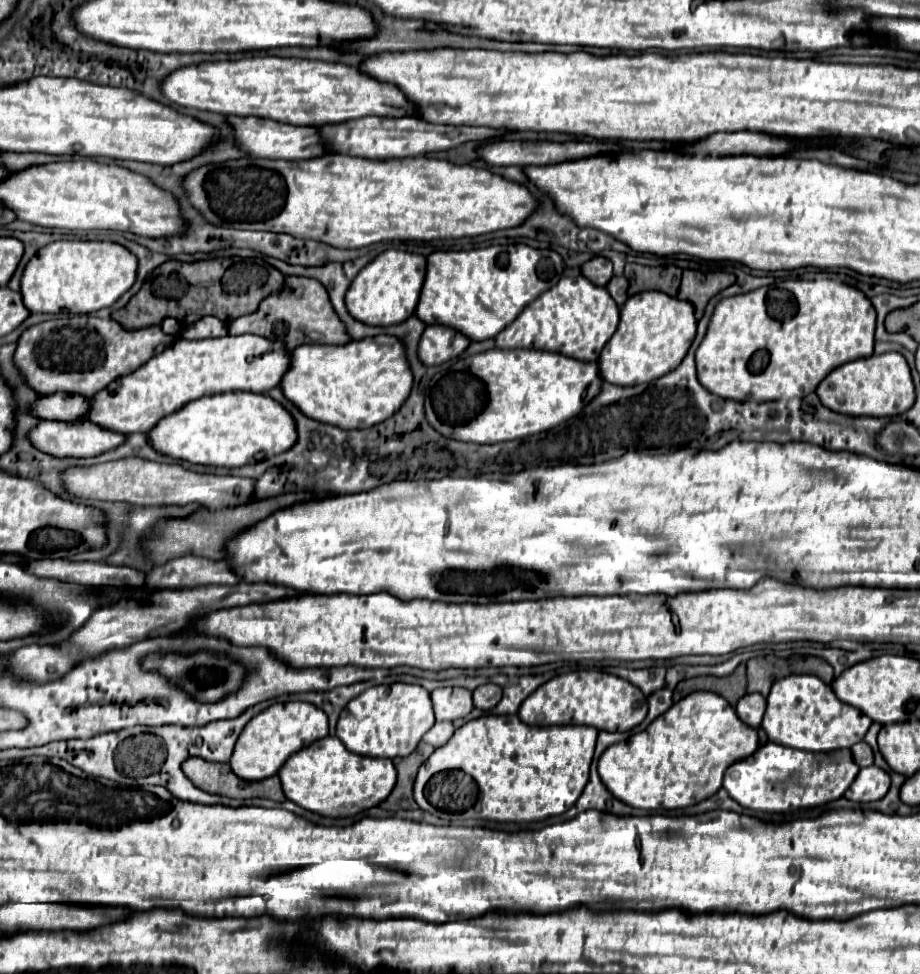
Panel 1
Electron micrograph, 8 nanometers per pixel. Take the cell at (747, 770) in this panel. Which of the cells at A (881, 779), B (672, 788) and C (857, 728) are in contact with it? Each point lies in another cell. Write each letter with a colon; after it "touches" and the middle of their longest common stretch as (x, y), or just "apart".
A: touches (851, 783)
B: touches (736, 761)
C: touches (805, 750)

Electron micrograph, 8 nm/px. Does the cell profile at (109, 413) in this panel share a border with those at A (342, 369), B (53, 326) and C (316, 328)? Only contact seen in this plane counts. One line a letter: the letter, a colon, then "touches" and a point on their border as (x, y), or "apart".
A: touches (287, 368)
B: touches (135, 370)
C: touches (260, 336)

